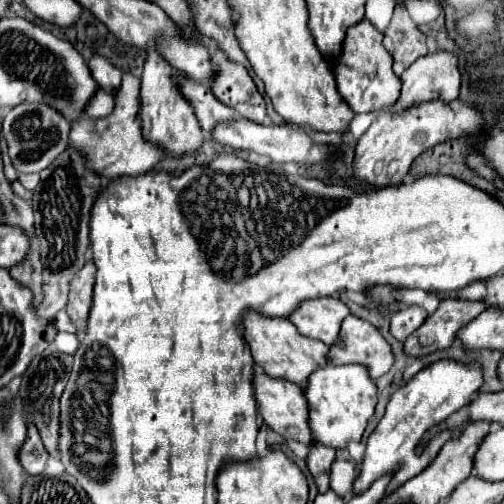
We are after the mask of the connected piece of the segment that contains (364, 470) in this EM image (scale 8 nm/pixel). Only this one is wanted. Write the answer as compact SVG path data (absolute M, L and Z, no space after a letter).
M439 359L439 361L431 363L429 367L421 369L409 383L405 383L401 389L397 389L391 395L391 401L387 403L385 415L381 417L381 421L377 423L377 427L373 429L373 433L367 439L367 449L365 449L361 467L357 471L357 477L353 481L353 493L355 495L363 493L365 489L371 487L371 483L375 479L389 475L391 481L385 491L385 495L389 495L395 489L399 489L399 485L403 485L411 477L419 475L435 459L435 455L443 447L443 443L453 439L453 435L457 431L453 431L453 429L449 429L447 433L439 431L439 433L435 433L435 437L429 439L427 447L419 449L425 433L429 433L431 429L437 429L455 411L469 405L473 393L477 393L481 385L483 385L483 369L477 361L461 363L455 359Z

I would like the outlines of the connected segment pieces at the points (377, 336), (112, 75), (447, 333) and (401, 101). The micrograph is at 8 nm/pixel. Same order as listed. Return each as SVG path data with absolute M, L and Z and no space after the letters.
M349 315L341 325L339 341L329 351L329 361L335 365L367 365L369 375L373 377L373 381L377 381L391 369L395 357L391 345L375 325Z
M93 55L89 59L89 69L91 69L93 79L97 81L97 85L101 89L105 89L107 93L115 95L115 91L121 85L121 71L109 59L105 59L101 55Z
M443 299L437 311L429 315L427 321L407 337L407 353L411 353L413 357L421 357L437 349L447 349L453 343L457 331L473 317L483 313L485 307L487 305L483 303L483 299Z
M437 51L433 55L425 55L405 69L405 73L401 75L401 81L403 81L401 95L391 109L407 109L407 105L413 105L419 101L431 101L431 99L453 101L459 97L459 89L461 89L461 71L459 71L457 55L449 51Z

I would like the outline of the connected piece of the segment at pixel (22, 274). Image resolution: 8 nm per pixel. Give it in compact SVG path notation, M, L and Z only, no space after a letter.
M35 243L35 253L31 253L31 257L27 257L27 261L23 261L23 265L13 267L11 275L17 279L17 283L21 283L23 287L27 285L27 289L33 293L33 309L37 309L43 301L43 279L41 279L41 261L39 261L39 245Z

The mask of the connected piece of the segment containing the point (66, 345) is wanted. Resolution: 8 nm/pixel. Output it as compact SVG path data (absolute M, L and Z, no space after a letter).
M59 333L55 337L55 349L63 353L75 353L79 347L79 339L73 333Z

